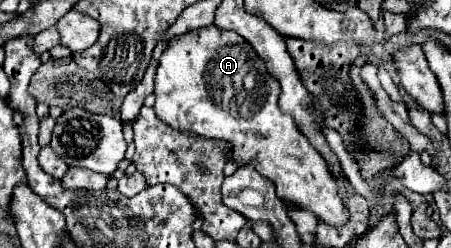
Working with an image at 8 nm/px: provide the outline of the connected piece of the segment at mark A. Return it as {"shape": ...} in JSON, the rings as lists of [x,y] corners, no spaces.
{"shape":[[[210,24],[206,28],[190,30],[182,36],[172,38],[168,48],[164,50],[158,70],[156,70],[154,96],[156,96],[154,110],[168,126],[172,126],[176,130],[194,132],[204,138],[226,140],[232,146],[232,160],[236,160],[238,164],[256,160],[256,170],[274,182],[276,194],[284,202],[298,204],[298,206],[314,212],[320,220],[324,220],[326,224],[332,224],[332,226],[342,226],[350,218],[350,214],[342,206],[334,178],[328,172],[324,158],[302,136],[302,132],[296,128],[294,120],[280,112],[278,82],[266,72],[262,58],[254,52],[254,48],[246,40],[242,40],[240,34],[226,32],[226,30],[220,30],[214,24]]]}

